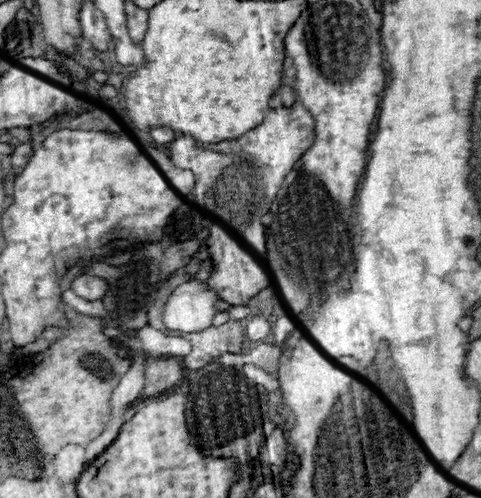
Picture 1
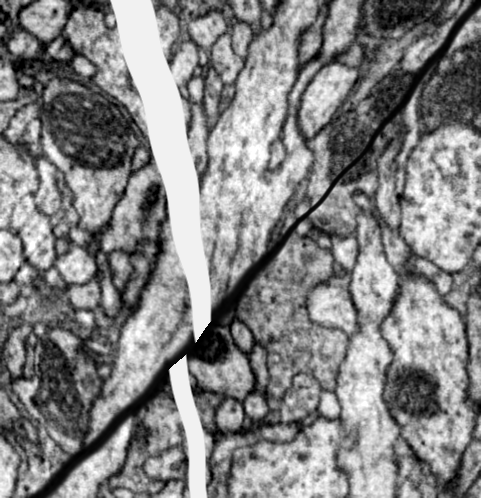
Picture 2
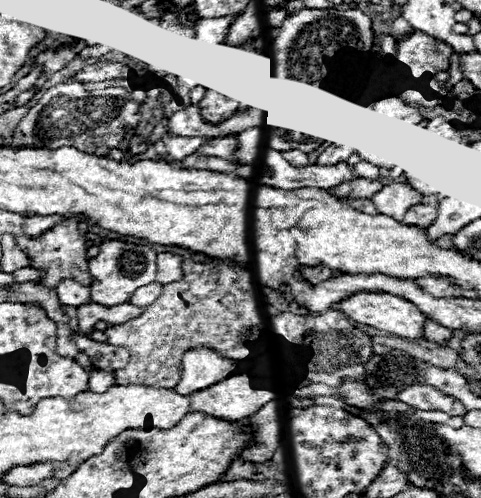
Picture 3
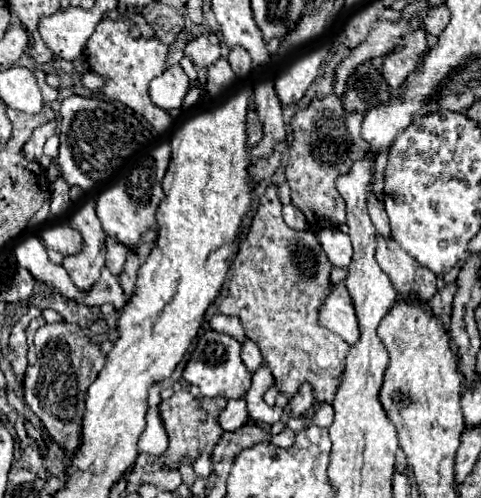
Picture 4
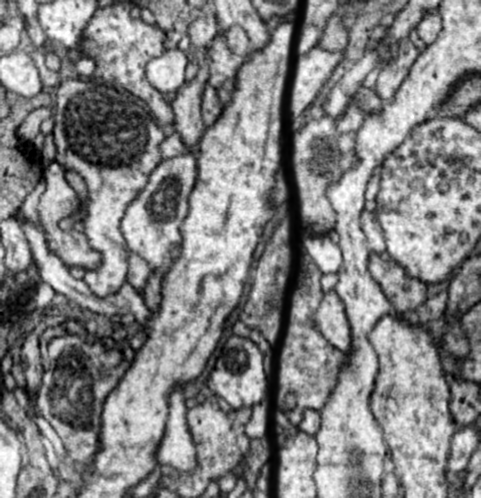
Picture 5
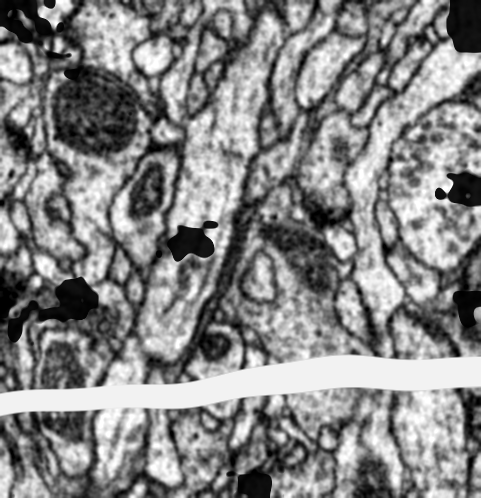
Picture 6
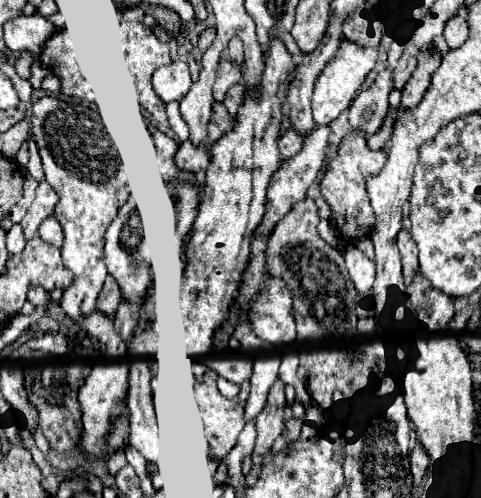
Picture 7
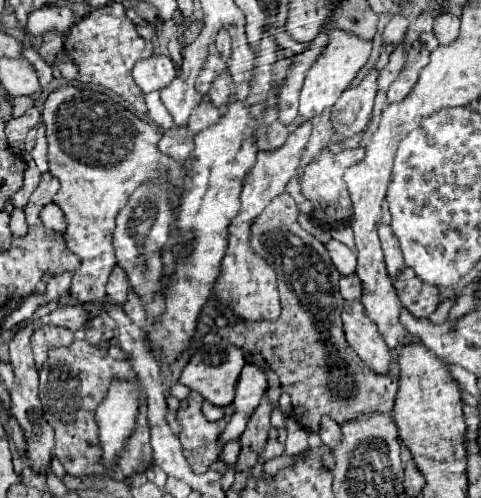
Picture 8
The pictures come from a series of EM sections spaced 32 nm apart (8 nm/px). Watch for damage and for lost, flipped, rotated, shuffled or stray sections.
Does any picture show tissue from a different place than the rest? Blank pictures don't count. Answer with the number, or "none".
1

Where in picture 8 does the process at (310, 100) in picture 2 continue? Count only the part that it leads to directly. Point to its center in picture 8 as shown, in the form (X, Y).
(338, 66)

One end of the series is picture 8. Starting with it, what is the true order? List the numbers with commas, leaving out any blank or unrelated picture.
8, 7, 6, 5, 4, 3, 2

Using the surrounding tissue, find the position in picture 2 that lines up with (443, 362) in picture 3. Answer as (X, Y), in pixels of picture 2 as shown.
(395, 55)

